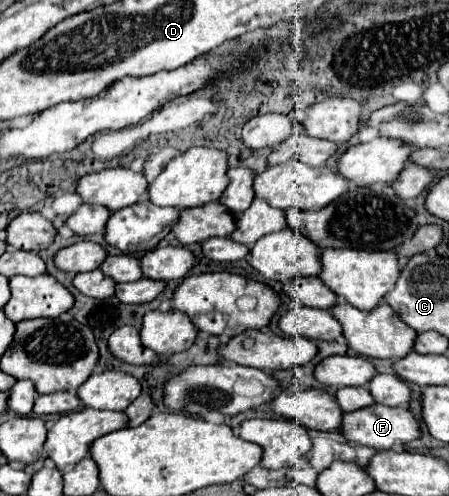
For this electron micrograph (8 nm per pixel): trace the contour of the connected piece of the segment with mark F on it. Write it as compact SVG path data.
M369 405L359 411L343 413L343 423L339 433L349 443L359 443L365 447L371 447L375 451L387 451L395 445L405 445L419 437L419 423L417 419L405 409L405 407L385 407L385 405Z

